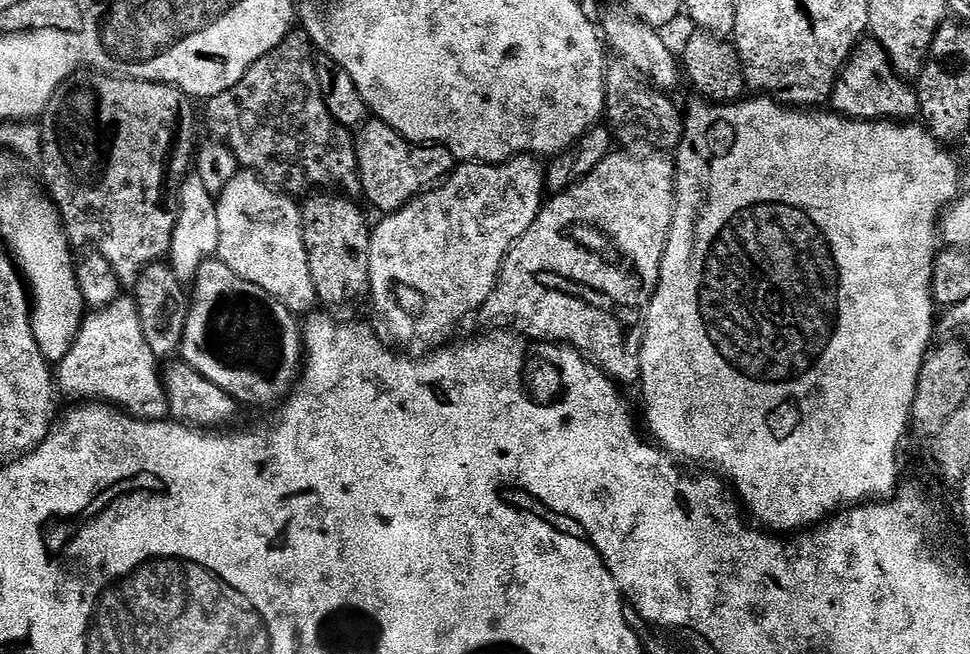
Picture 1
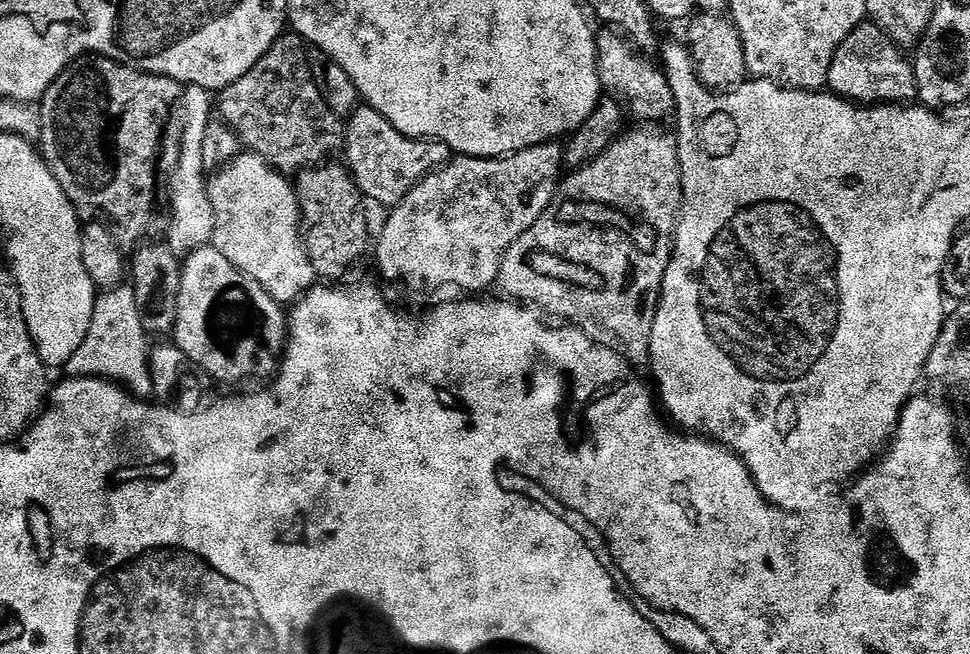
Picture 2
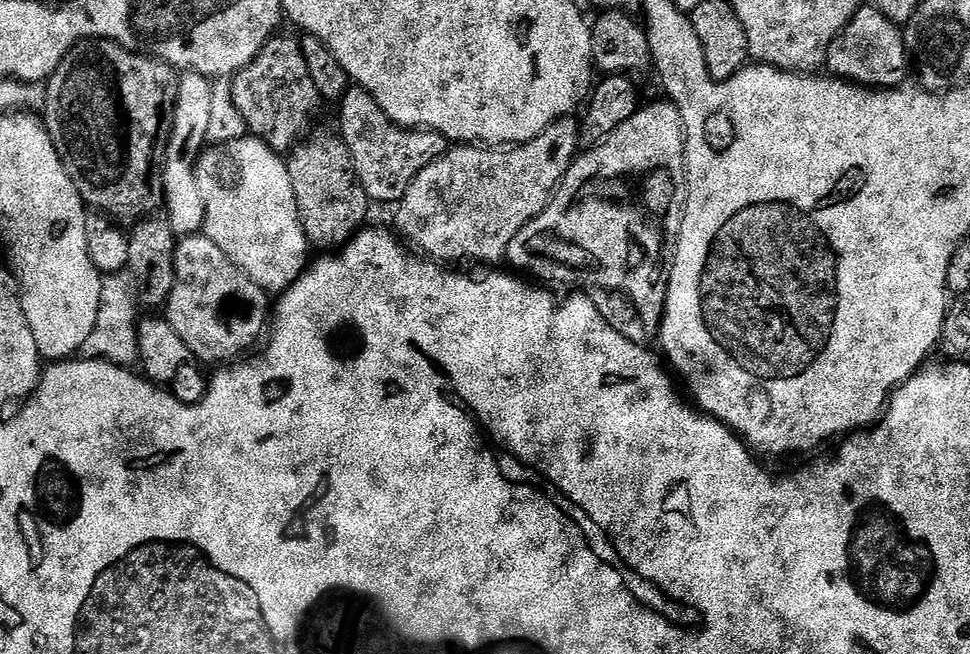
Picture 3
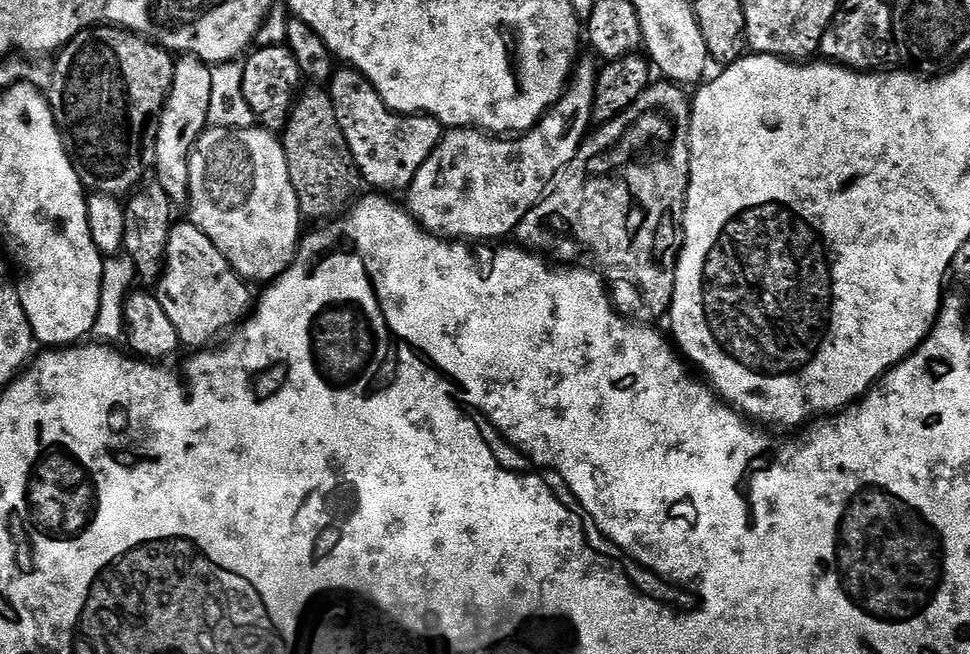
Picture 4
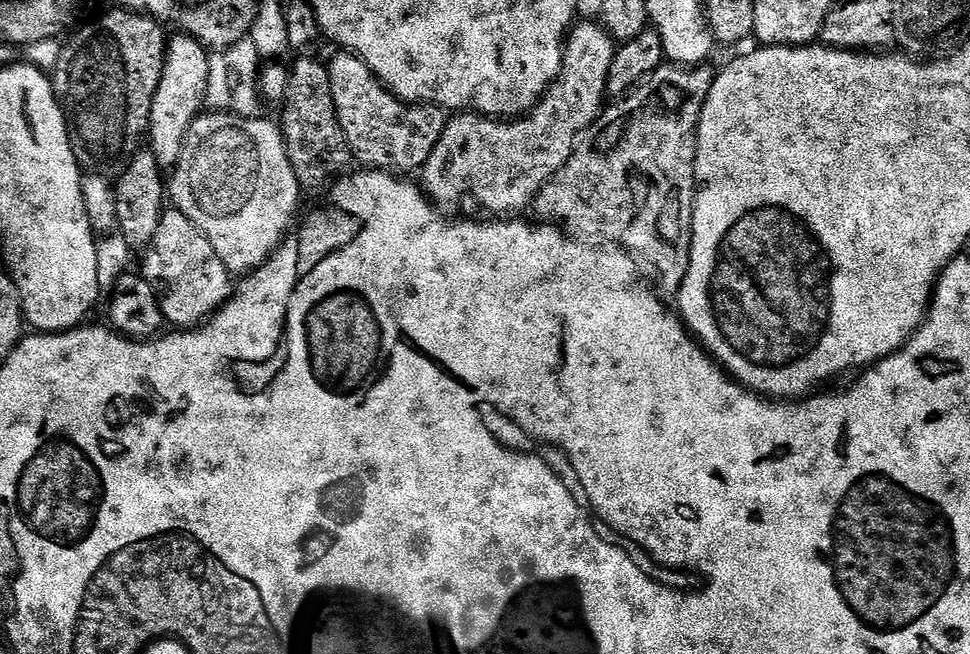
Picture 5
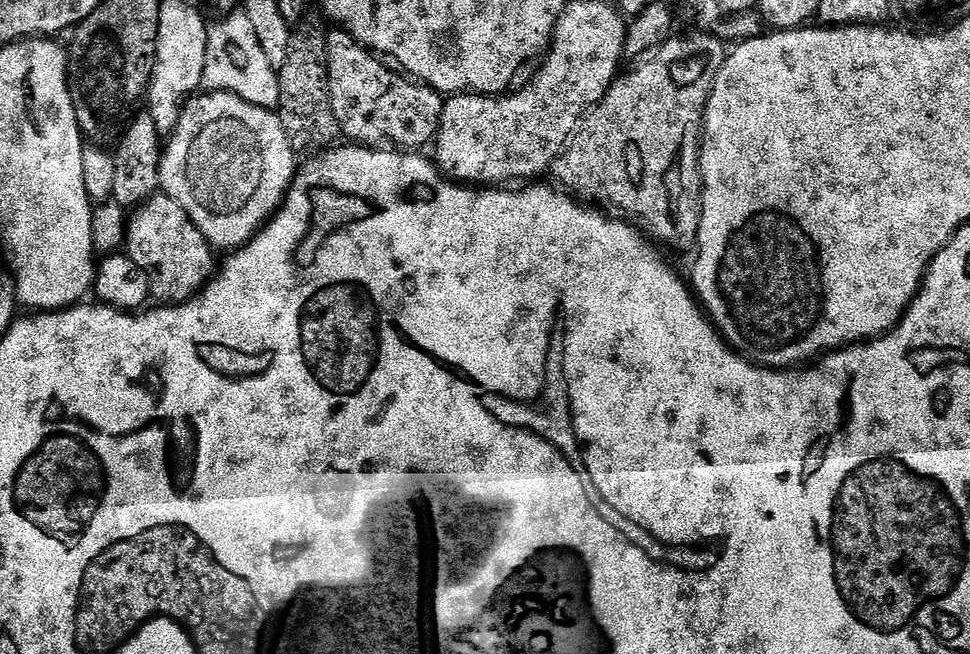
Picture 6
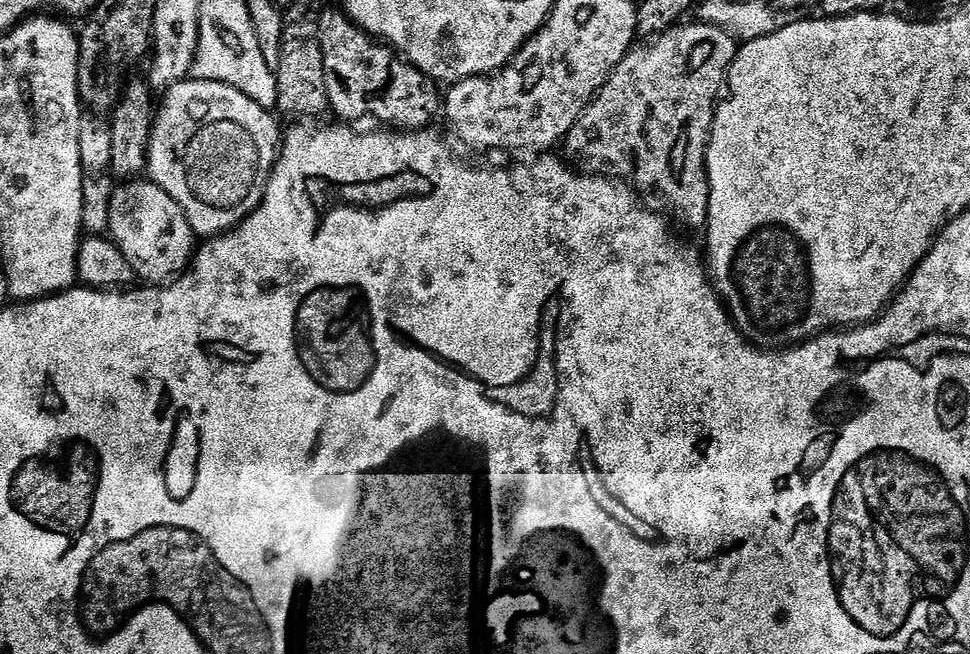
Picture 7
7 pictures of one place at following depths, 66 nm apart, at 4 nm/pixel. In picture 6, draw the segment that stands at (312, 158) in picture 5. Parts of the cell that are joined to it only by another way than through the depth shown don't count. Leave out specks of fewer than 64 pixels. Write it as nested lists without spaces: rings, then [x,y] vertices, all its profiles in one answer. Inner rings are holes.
[[[300,28],[291,33],[286,60],[278,71],[280,82],[280,103],[278,115],[280,125],[288,131],[297,145],[313,144],[316,150],[331,145],[335,136],[341,135],[336,125],[334,110],[330,106],[328,93],[328,55],[326,36],[316,28]],[[300,143],[300,144],[299,144]],[[329,143],[329,144],[328,144]],[[323,144],[328,144],[324,145]],[[321,147],[321,148],[320,148]]]

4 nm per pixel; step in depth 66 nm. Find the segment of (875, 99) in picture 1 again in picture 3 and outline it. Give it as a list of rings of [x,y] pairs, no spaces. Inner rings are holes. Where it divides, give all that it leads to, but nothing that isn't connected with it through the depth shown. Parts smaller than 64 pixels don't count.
[[[865,6],[852,15],[850,22],[832,40],[828,48],[826,68],[833,77],[849,80],[862,88],[898,88],[905,83],[908,76],[910,57],[908,47],[904,44],[904,33],[886,14],[871,6]]]

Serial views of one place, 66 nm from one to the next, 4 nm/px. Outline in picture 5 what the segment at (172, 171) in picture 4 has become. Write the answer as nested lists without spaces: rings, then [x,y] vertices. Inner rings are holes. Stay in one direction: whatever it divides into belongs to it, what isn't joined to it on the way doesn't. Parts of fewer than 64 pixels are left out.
[[[176,34],[173,37],[168,40],[168,50],[164,53],[162,82],[158,82],[158,94],[154,94],[146,137],[147,147],[154,154],[161,170],[175,169],[180,163],[186,134],[197,116],[205,111],[210,82],[209,49],[190,36]]]

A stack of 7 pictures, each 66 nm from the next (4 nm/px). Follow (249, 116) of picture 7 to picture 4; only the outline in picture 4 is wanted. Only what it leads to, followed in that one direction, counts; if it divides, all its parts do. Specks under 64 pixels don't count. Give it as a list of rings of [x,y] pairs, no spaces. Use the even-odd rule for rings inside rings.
[[[209,126],[205,128],[204,133],[200,135],[194,150],[190,154],[190,186],[188,187],[187,207],[192,208],[191,223],[196,224],[198,230],[202,230],[202,234],[206,234],[206,238],[210,238],[210,242],[214,242],[216,249],[224,255],[226,262],[230,262],[230,266],[236,271],[237,276],[243,276],[245,281],[274,281],[296,259],[296,250],[302,239],[302,231],[300,232],[300,223],[302,223],[300,203],[298,202],[298,194],[294,194],[294,186],[290,182],[290,170],[286,166],[284,145],[281,137],[275,131],[263,126],[255,128],[214,128]]]

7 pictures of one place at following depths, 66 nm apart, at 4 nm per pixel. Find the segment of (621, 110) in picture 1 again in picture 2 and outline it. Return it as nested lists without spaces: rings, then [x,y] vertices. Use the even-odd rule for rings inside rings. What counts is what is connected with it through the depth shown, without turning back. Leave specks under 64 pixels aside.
[[[600,30],[596,32],[596,73],[600,79],[601,89],[609,97],[615,98],[624,105],[636,122],[648,122],[644,120],[668,120],[673,119],[676,103],[674,94],[670,90],[670,82],[664,77],[663,71],[651,64],[645,53],[632,47],[631,42],[615,30]]]

